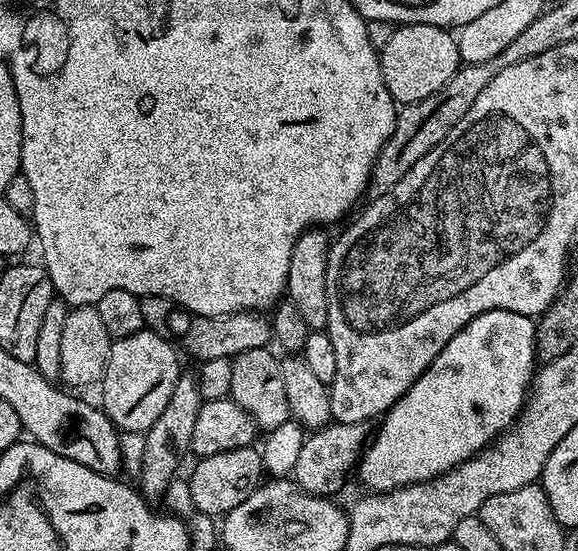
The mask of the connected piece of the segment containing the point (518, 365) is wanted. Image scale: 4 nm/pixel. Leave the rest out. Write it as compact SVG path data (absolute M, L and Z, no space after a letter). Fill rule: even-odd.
M511 311L480 313L480 317L468 321L468 325L464 325L464 329L460 329L460 333L456 333L456 337L452 337L452 341L448 341L448 345L444 345L444 349L440 349L440 353L434 358L432 365L428 365L426 372L390 406L385 415L381 416L380 422L377 424L377 426L379 425L378 432L375 435L373 432L372 438L367 442L360 456L360 471L362 467L362 483L366 486L365 490L370 493L381 493L396 491L401 487L411 487L413 483L426 483L429 479L435 479L437 475L448 474L454 467L458 467L471 459L472 456L485 451L499 435L503 435L514 424L514 420L522 414L522 408L527 402L528 392L536 374L536 366L534 367L534 363L536 364L534 353L535 326L535 320L531 316L512 313Z

